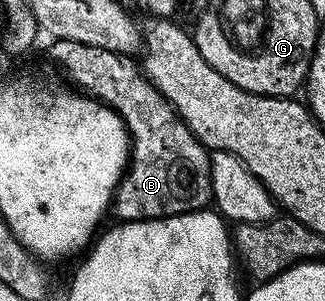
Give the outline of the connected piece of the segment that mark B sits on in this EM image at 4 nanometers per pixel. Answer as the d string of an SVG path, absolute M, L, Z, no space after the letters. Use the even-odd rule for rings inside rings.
M54 39L49 42L50 45L50 57L56 64L62 68L61 76L65 78L67 82L75 90L81 91L85 96L93 97L96 101L101 101L103 105L114 109L115 112L122 117L122 121L126 124L126 131L130 135L130 160L128 162L128 168L125 173L122 174L122 180L119 181L117 189L114 190L114 200L112 202L112 213L115 213L119 222L123 221L140 221L147 217L171 217L172 215L180 215L181 213L194 213L197 209L207 208L211 204L212 198L210 196L210 153L206 146L202 145L192 135L192 131L185 123L180 119L177 111L174 110L174 106L170 104L170 101L164 99L164 95L158 88L146 77L142 72L139 62L135 60L133 56L125 53L113 53L108 51L104 47L92 47L88 43L76 43L72 39L64 39L63 41Z

